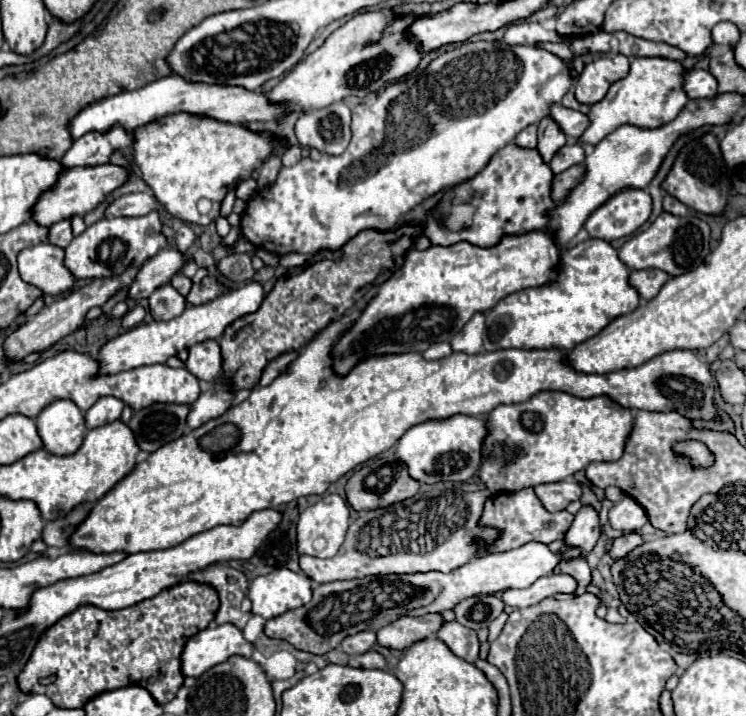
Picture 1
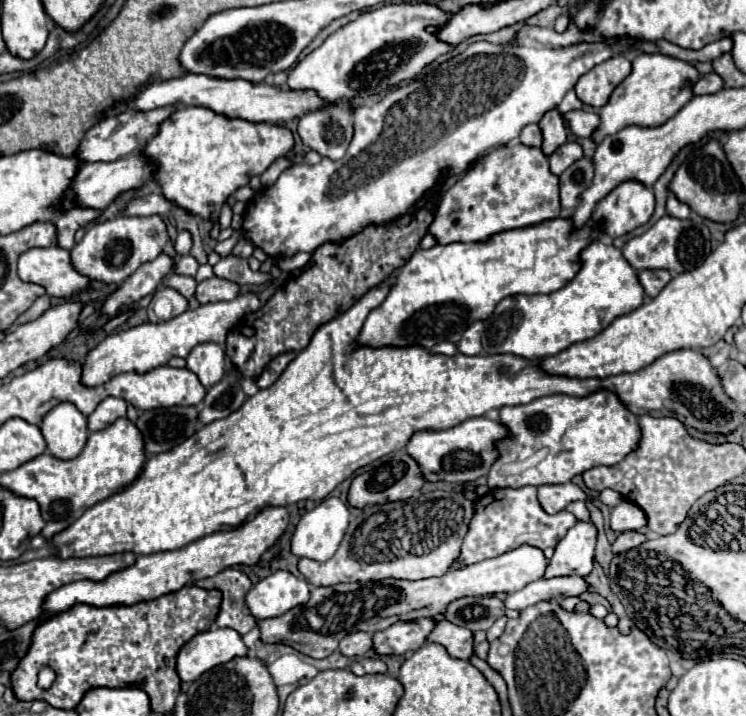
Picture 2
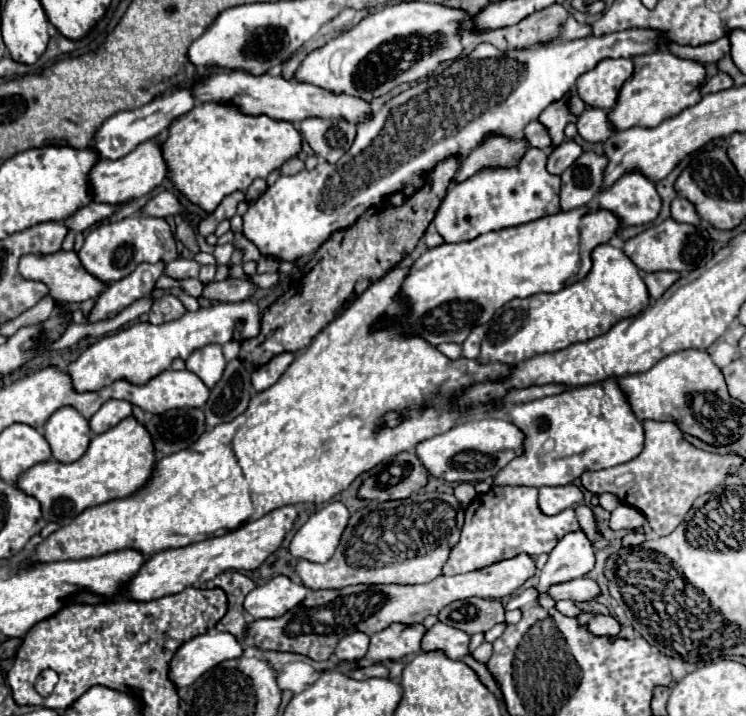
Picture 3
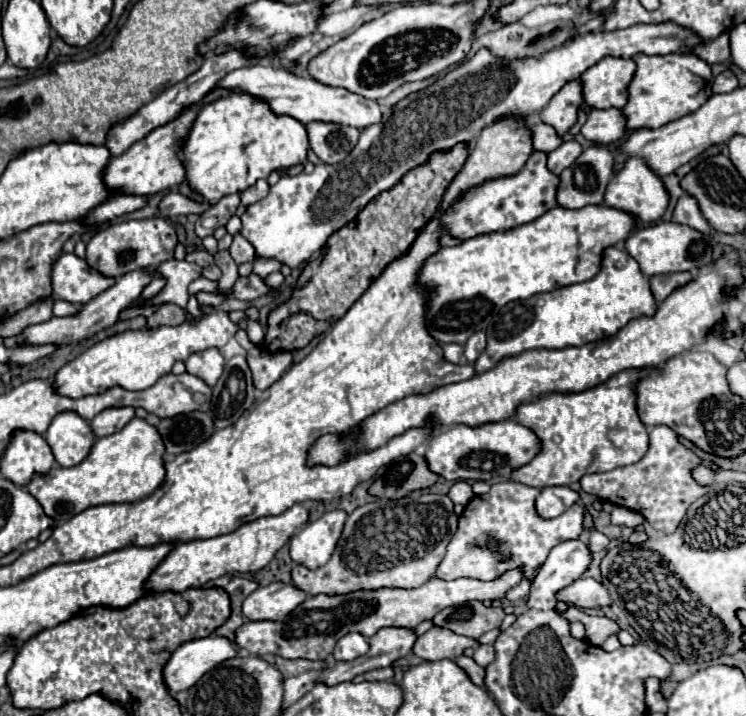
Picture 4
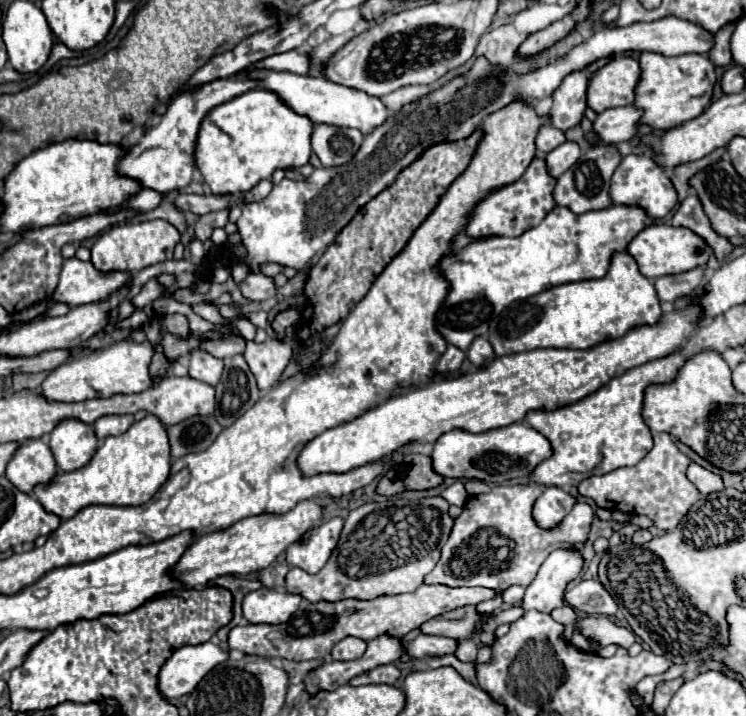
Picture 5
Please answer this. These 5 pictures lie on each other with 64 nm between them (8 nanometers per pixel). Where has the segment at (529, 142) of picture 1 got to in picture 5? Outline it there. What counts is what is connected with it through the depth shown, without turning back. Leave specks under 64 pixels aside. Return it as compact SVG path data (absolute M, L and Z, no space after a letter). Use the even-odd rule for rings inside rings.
M546 122L546 124L542 124L542 128L538 130L538 136L536 136L536 150L548 154L550 150L558 148L558 146L564 144L564 142L566 142L566 136L564 136L560 130L556 130L552 124Z

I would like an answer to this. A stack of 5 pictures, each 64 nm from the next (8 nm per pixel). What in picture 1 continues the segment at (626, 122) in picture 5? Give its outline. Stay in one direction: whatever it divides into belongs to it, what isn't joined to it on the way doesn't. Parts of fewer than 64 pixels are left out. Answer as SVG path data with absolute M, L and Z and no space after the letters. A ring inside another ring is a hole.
M552 104L548 110L548 116L558 124L558 128L566 134L568 142L576 142L578 136L588 128L588 116L578 112L578 110L570 110L564 108L562 104Z

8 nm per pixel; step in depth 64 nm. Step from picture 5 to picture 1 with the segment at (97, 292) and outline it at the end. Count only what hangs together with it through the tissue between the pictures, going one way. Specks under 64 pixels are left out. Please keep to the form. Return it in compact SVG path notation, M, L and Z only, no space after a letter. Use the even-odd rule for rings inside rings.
M48 242L24 248L18 254L20 278L46 294L62 294L72 288L74 276L64 266L64 250Z

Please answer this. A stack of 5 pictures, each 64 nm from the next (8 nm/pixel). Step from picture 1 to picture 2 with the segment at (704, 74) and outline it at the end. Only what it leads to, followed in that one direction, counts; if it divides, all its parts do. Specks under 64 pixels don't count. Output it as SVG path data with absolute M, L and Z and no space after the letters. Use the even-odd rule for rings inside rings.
M700 74L700 78L692 84L694 94L716 94L718 90L724 88L724 82L718 74Z

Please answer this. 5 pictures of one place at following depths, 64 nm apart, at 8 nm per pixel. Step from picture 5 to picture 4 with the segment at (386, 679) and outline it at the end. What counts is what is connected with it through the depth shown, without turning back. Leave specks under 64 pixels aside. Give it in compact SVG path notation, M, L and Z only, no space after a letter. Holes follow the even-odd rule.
M388 666L388 668L378 668L378 670L370 670L366 674L358 674L354 678L354 682L364 682L364 680L392 680L392 674L394 670Z

